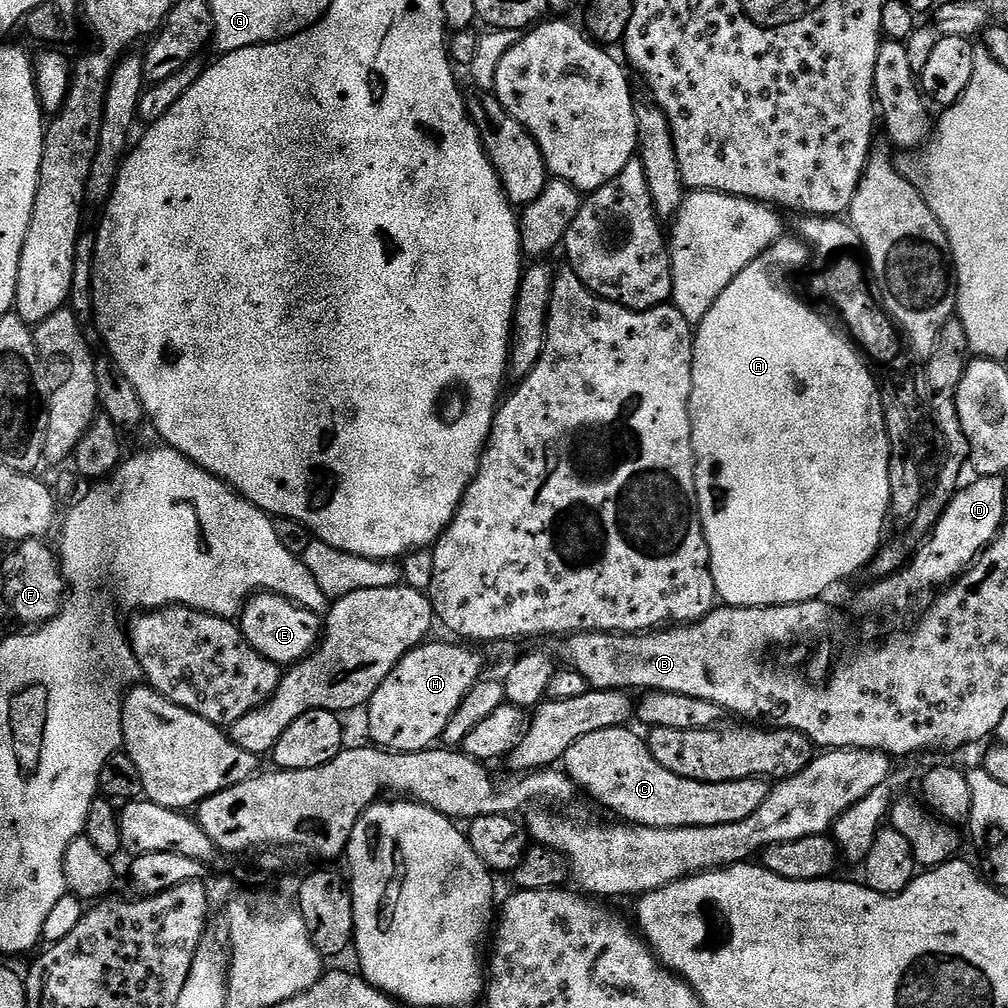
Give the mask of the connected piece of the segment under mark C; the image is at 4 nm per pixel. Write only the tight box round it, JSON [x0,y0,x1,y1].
[562,726,770,828]

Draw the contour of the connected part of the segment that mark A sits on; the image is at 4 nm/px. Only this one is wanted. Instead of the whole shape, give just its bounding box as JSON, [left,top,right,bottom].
[690,239,890,608]

